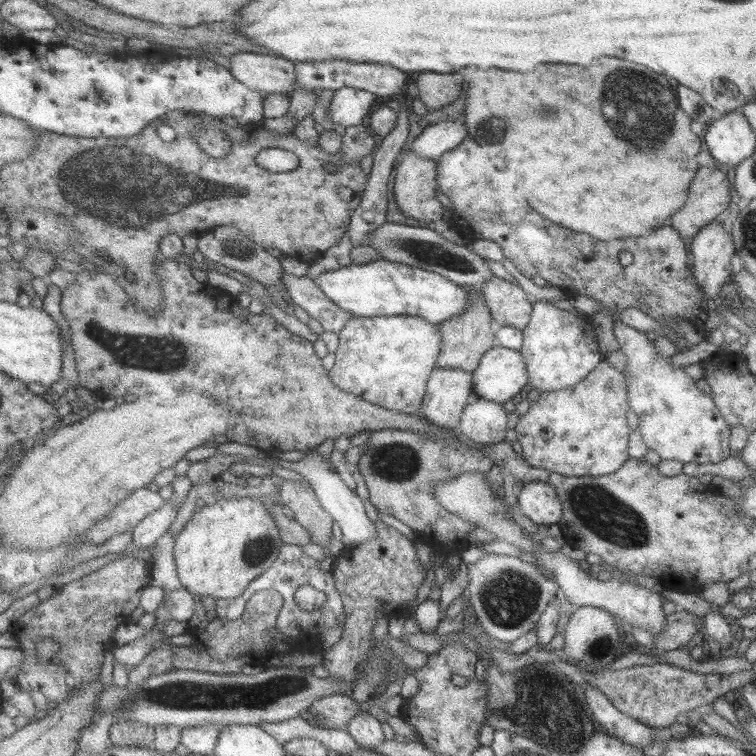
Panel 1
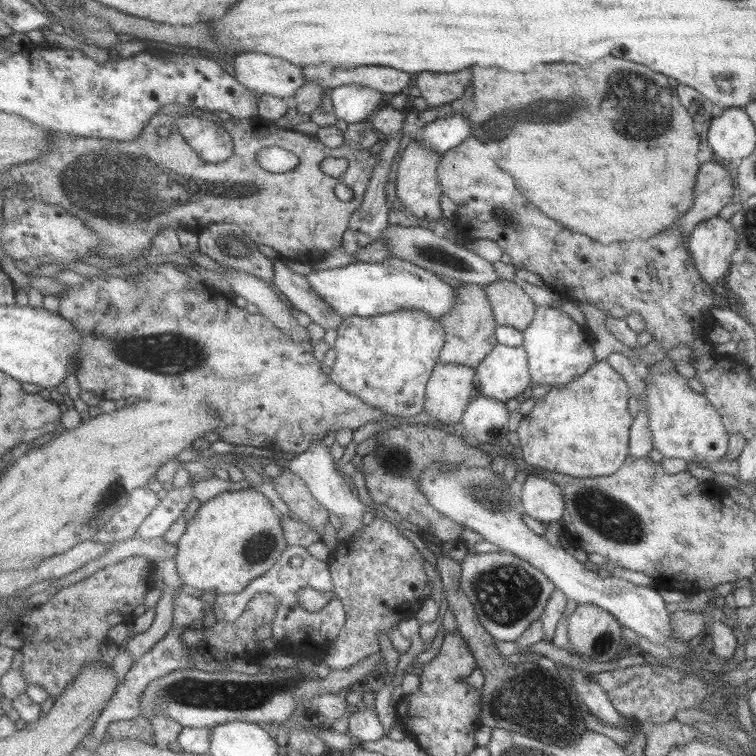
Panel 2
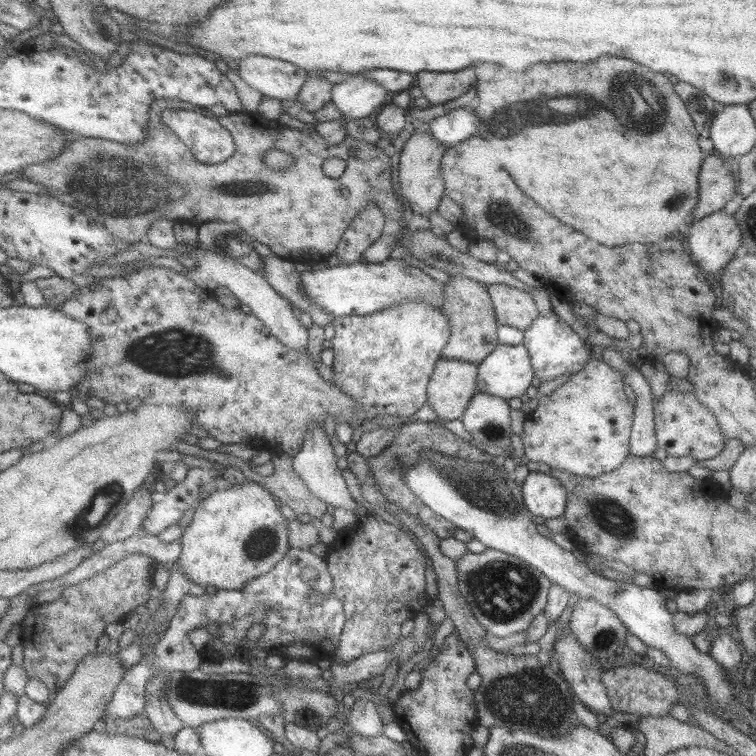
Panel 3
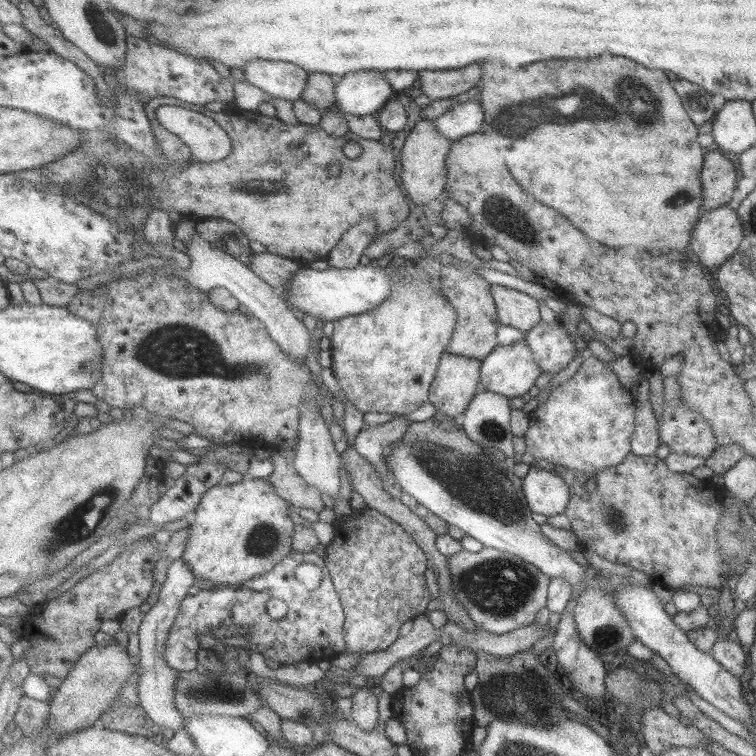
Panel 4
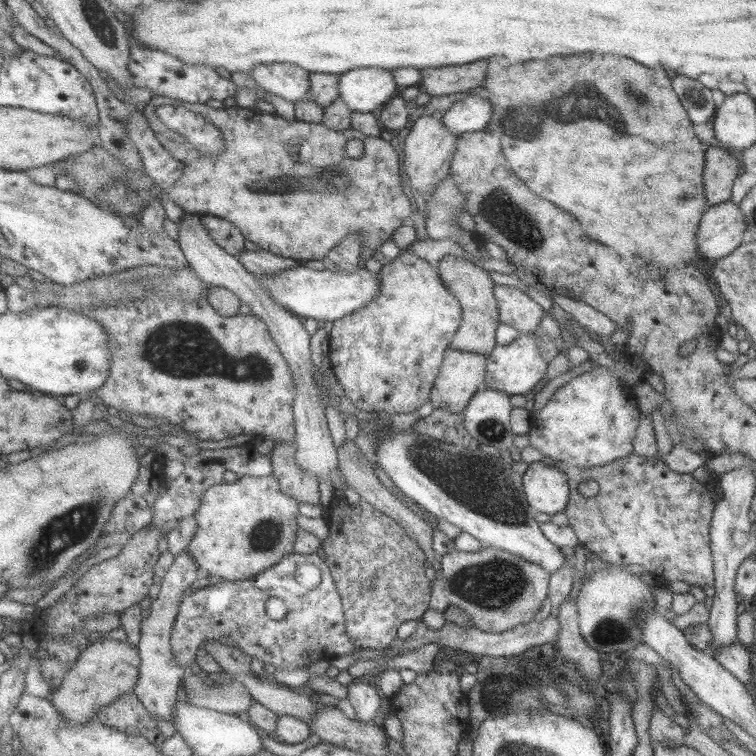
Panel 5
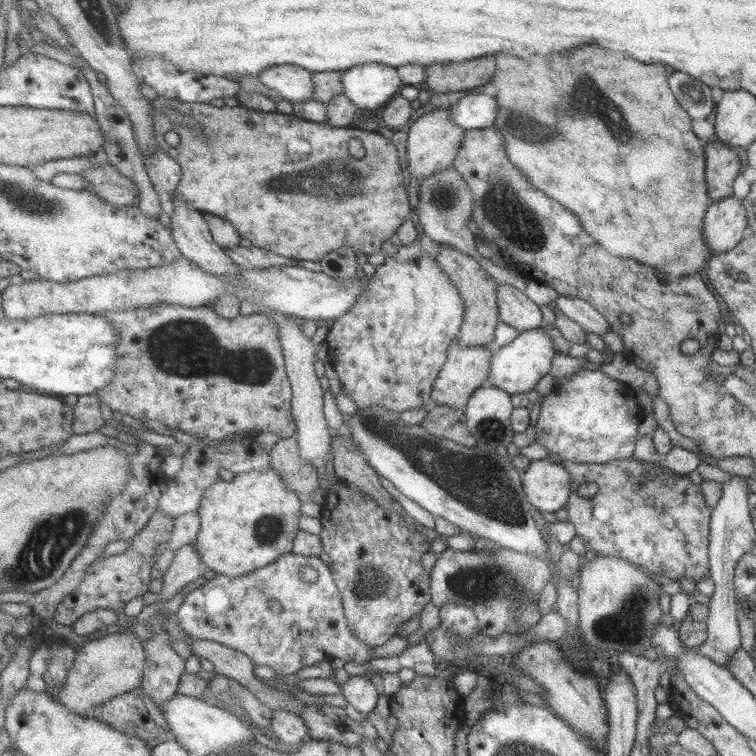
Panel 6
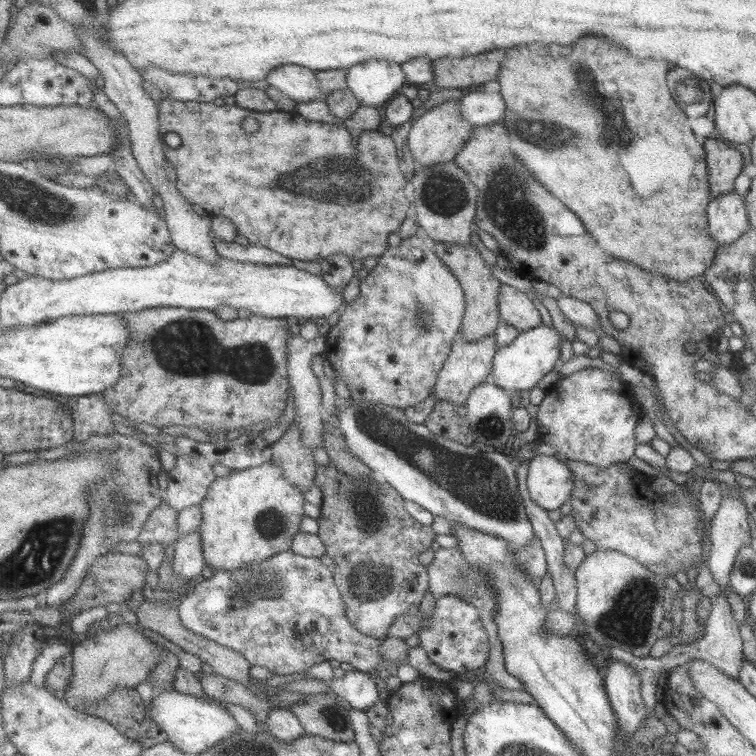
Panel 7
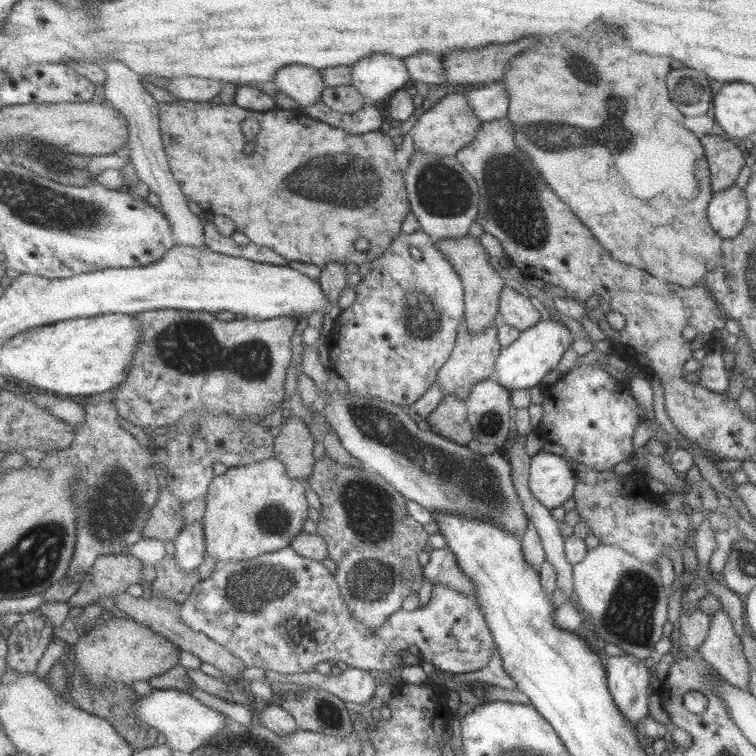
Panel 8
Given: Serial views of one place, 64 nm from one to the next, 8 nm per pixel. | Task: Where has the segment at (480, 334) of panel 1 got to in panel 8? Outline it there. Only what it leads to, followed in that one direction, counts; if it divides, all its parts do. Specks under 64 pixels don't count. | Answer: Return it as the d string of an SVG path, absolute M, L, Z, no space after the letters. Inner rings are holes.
M467 233L459 238L444 238L436 243L437 248L445 253L445 256L451 260L451 264L455 266L464 289L466 290L466 322L467 328L473 334L479 334L481 330L489 328L495 318L497 318L497 300L499 300L499 292L503 289L503 280L499 278L499 274L493 270L493 266L487 260L485 250L481 248L478 238L473 238Z

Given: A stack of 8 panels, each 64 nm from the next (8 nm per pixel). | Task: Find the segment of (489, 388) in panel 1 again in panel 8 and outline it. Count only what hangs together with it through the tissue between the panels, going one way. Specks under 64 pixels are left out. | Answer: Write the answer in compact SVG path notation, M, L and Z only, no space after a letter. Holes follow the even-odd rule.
M551 319L539 320L537 324L521 331L511 344L502 347L500 355L496 359L494 379L508 391L539 386L539 380L557 366L561 355L570 348L574 339L575 337L569 333L564 325L561 326Z

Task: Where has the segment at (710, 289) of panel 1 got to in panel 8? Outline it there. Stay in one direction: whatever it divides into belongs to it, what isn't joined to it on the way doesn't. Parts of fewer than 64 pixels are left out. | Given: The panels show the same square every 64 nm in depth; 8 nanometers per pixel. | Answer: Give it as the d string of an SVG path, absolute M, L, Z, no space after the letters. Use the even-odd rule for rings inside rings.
M735 184L714 192L706 215L711 228L723 239L735 236L748 222L748 202L743 189Z

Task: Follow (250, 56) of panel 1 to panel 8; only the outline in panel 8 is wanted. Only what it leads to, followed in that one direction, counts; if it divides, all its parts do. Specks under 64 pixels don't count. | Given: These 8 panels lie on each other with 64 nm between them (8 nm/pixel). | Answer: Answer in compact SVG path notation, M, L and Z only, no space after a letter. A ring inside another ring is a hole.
M304 64L283 67L274 82L281 95L292 97L301 108L315 106L328 86L321 70Z

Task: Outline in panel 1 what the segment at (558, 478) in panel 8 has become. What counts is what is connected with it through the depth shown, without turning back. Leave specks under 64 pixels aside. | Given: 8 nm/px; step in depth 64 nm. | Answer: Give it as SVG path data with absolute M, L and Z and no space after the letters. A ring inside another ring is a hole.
M546 482L523 483L517 500L523 514L541 530L550 524L559 524L562 504L555 489Z

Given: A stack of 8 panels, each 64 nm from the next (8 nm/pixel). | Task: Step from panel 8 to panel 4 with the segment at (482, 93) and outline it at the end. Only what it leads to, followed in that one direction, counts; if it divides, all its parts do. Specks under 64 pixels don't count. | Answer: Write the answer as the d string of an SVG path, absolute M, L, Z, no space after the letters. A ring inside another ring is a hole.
M469 99L467 102L455 104L435 120L438 129L453 142L479 132L483 121L484 110L480 99Z

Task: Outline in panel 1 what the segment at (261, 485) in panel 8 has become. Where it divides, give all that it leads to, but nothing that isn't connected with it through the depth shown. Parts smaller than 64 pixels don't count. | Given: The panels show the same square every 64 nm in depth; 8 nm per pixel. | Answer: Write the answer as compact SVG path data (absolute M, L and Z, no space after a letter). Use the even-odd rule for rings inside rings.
M230 496L207 501L207 504L189 519L176 536L175 556L178 573L184 588L193 594L213 596L216 601L237 598L258 576L270 570L285 544L281 529L271 512L260 498Z

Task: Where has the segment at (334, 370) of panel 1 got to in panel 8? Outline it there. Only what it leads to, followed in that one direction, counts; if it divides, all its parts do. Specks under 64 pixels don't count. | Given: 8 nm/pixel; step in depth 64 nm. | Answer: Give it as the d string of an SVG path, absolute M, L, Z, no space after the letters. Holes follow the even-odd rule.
M419 229L411 234L401 233L391 243L391 247L383 254L383 257L376 259L371 263L368 275L356 280L356 299L354 303L343 310L335 322L333 333L328 338L328 349L326 353L329 355L329 362L332 370L335 370L348 386L350 393L361 398L375 398L397 404L401 407L413 405L429 392L431 386L435 386L438 382L439 371L443 365L450 359L456 344L458 343L458 329L464 321L466 321L466 290L464 289L461 276L459 276L455 266L451 264L451 260L441 252L436 245L437 241L428 232Z

